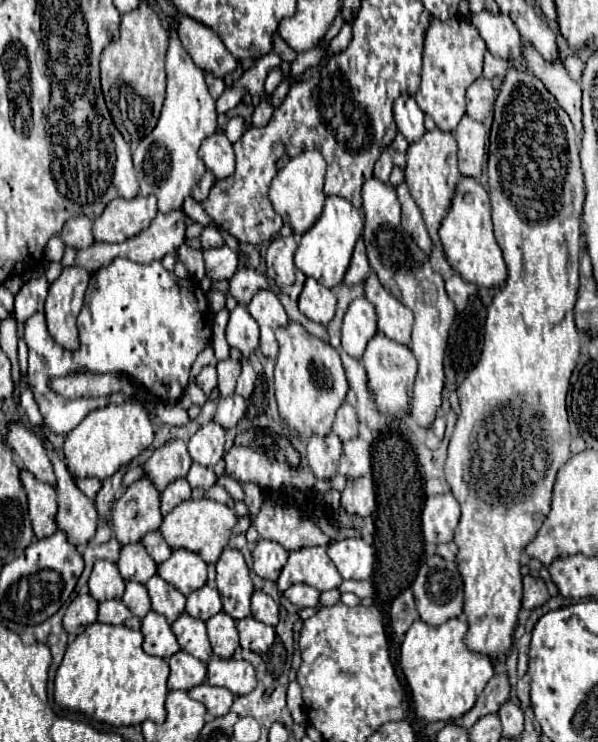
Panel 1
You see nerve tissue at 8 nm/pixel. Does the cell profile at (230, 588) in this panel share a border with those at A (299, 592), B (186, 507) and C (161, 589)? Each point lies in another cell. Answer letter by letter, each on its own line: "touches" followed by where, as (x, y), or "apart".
A: apart
B: touches (220, 553)
C: apart

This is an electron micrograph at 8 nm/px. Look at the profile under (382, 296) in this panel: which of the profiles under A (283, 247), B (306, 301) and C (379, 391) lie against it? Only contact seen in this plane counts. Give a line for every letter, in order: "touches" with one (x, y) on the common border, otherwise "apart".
A: apart
B: apart
C: touches (392, 339)

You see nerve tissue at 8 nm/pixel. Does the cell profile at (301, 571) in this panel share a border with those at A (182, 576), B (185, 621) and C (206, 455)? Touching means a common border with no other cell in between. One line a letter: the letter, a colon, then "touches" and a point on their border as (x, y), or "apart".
A: apart
B: apart
C: apart

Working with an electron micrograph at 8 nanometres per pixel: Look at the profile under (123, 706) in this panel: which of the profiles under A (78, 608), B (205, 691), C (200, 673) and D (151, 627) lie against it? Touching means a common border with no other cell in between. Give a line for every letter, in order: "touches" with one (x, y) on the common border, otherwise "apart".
A: touches (85, 628)
B: apart
C: touches (168, 675)
D: touches (147, 652)

